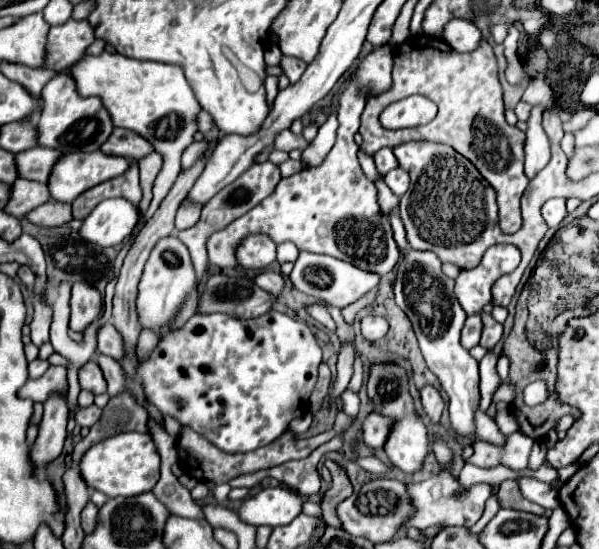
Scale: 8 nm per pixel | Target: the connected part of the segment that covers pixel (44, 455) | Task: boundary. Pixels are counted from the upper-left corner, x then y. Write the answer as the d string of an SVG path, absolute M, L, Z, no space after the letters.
M53 392L45 400L45 412L39 426L39 436L31 448L31 460L35 466L45 468L47 462L55 460L61 450L67 436L67 418L69 418L69 406L67 406L67 394Z

